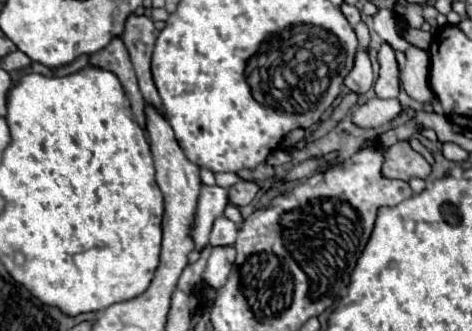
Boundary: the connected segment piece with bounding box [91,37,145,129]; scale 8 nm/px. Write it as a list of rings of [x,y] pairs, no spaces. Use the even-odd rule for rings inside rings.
[[[115,37],[105,49],[93,53],[91,55],[91,65],[107,69],[107,71],[111,71],[111,73],[115,73],[119,77],[119,81],[121,81],[121,85],[125,89],[125,95],[127,95],[127,99],[131,103],[133,117],[145,129],[145,103],[143,103],[141,91],[137,87],[137,77],[135,77],[135,71],[131,67],[129,53],[127,53],[123,41],[119,37]]]

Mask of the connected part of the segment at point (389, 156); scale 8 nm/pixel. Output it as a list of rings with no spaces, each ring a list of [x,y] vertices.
[[[399,141],[389,149],[383,149],[383,167],[381,175],[387,179],[409,181],[411,177],[425,179],[431,173],[431,165],[411,149],[409,141]]]

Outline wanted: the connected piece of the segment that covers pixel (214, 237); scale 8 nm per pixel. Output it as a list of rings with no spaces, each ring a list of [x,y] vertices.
[[[227,217],[215,219],[213,231],[211,231],[211,245],[225,247],[225,245],[233,245],[235,239],[237,239],[237,225]]]

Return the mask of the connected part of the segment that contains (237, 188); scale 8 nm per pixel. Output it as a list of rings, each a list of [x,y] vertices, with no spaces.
[[[239,181],[237,185],[229,187],[227,191],[229,191],[229,201],[233,205],[241,207],[241,205],[249,205],[253,201],[255,193],[259,191],[259,185],[253,181]]]

